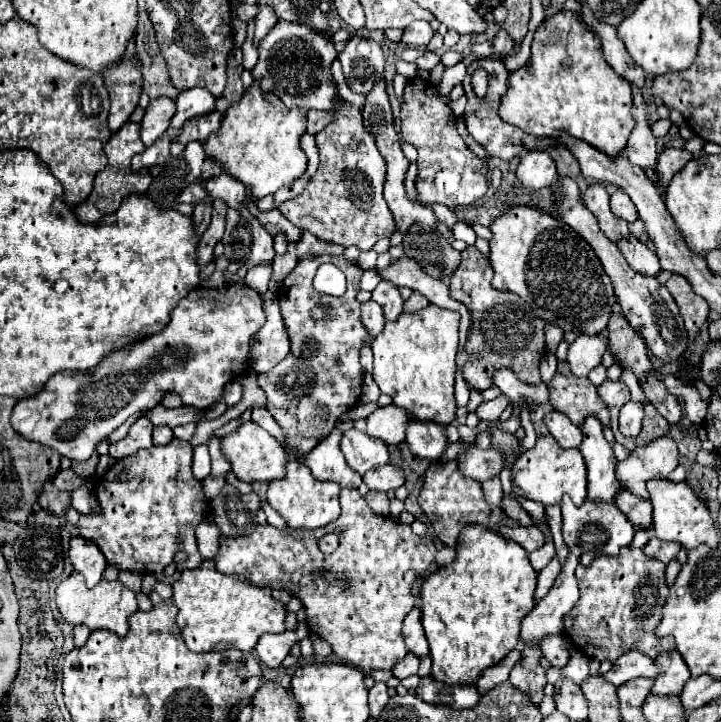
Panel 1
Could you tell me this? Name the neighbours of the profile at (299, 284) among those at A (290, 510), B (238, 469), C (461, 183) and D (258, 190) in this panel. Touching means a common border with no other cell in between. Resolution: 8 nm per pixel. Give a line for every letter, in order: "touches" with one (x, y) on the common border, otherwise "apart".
A: touches (296, 460)
B: touches (285, 451)
C: apart
D: apart

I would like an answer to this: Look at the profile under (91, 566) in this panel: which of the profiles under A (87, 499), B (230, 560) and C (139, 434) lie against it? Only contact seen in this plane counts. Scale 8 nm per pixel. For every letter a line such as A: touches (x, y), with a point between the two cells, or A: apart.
A: apart
B: apart
C: apart

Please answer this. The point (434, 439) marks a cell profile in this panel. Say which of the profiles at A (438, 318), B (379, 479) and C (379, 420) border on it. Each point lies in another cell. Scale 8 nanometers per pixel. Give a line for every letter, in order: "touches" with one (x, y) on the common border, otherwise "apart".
A: touches (428, 421)
B: apart
C: touches (405, 429)

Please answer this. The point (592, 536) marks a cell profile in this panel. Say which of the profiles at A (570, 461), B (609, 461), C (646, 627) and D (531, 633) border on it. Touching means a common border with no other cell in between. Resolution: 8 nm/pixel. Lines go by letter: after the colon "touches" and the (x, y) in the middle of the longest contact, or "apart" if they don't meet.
A: touches (572, 500)
B: touches (599, 502)
C: touches (603, 554)
D: touches (575, 556)

